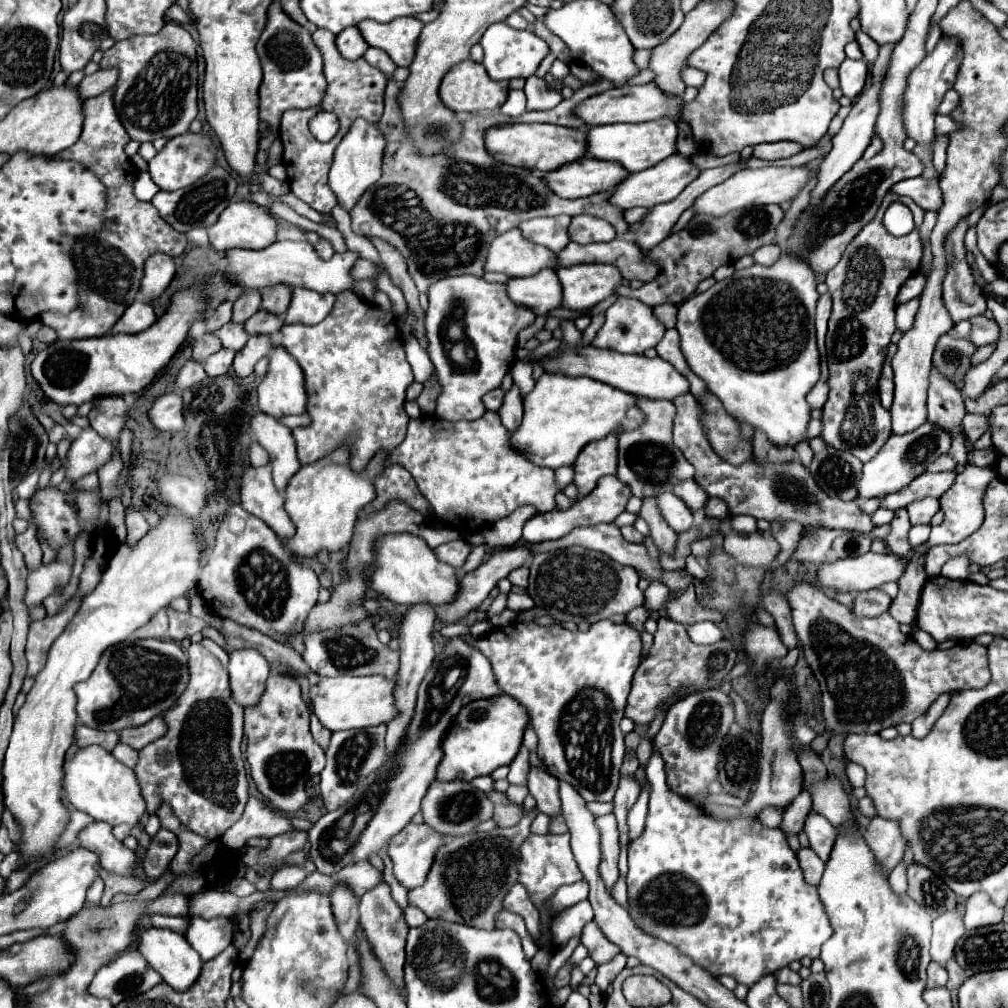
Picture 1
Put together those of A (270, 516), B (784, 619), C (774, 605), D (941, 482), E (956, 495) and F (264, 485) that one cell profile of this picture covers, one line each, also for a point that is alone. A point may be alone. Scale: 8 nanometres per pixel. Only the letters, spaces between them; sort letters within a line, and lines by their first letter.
A F
B C
D
E

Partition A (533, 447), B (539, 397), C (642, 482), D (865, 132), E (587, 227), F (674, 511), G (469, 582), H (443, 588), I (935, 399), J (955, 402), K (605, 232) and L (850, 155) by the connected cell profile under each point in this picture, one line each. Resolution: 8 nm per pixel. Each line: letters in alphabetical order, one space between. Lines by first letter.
A B
C
D L
E K
F
G
H
I J

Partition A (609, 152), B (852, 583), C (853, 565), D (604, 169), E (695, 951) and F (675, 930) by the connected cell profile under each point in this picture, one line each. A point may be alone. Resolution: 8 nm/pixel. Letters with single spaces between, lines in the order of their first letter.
A
B C
D
E F

